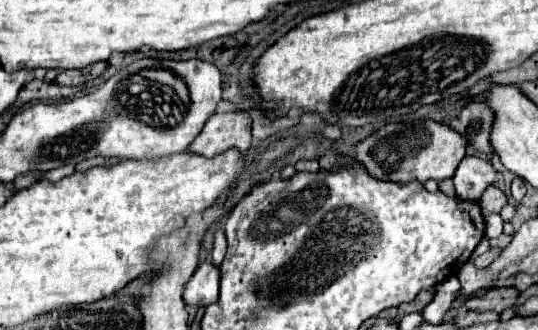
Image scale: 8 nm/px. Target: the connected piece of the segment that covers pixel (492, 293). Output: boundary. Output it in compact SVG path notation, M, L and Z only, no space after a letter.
M494 287L488 289L482 297L472 297L466 301L466 307L472 311L496 311L502 313L504 309L512 307L518 299L516 287Z

